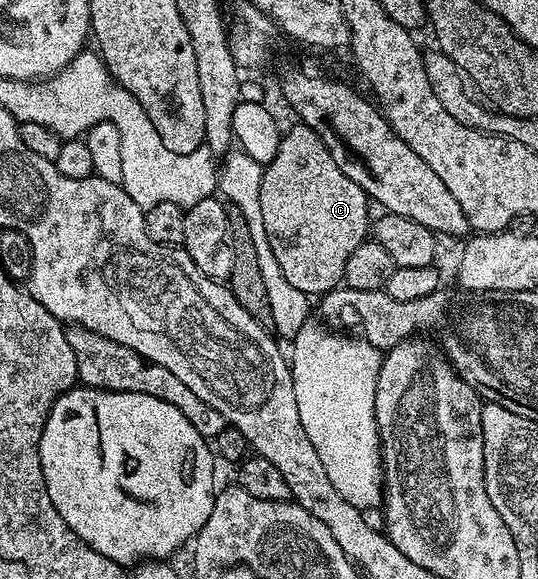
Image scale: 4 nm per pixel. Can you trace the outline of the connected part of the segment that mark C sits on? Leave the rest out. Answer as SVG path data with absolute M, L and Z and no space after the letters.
M295 122L290 132L278 140L276 157L262 169L260 181L260 213L264 217L264 230L268 232L268 245L276 253L276 261L288 277L288 285L296 285L305 295L321 297L335 290L344 280L344 265L356 253L361 243L367 242L372 227L371 200L365 189L356 185L332 157L330 148L310 127Z

